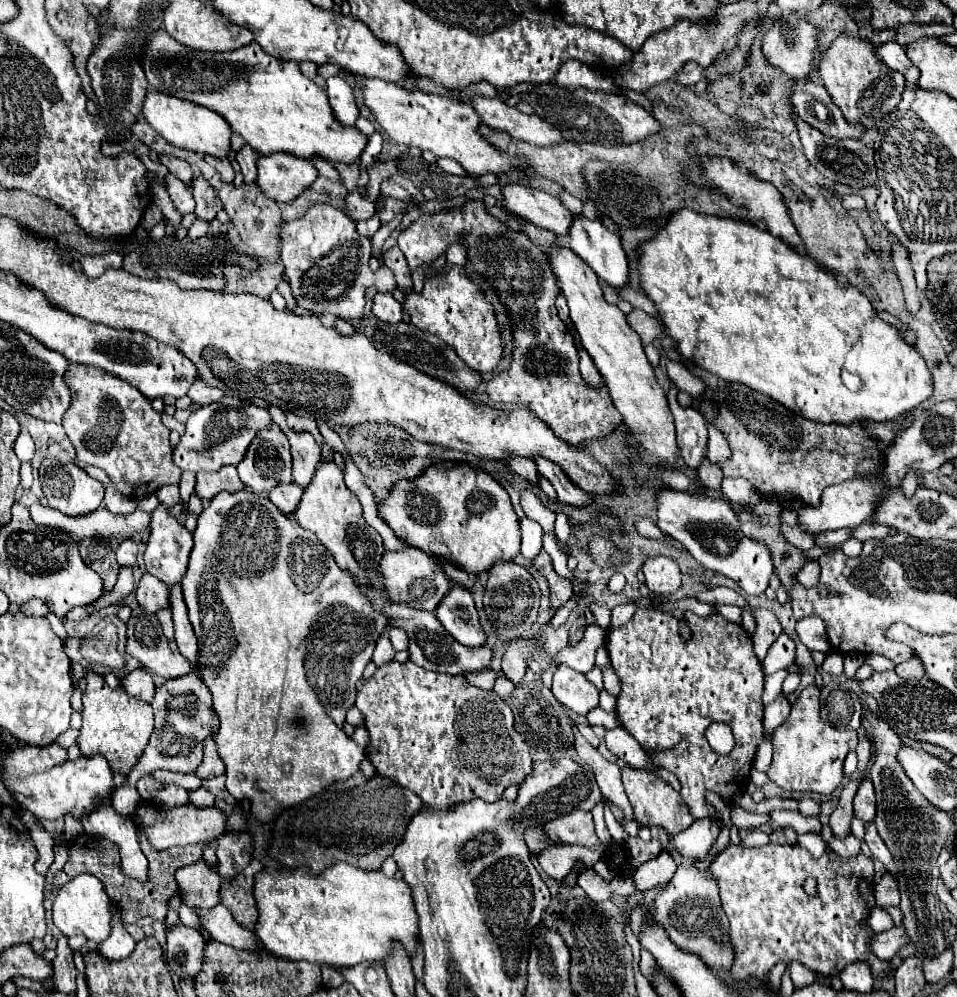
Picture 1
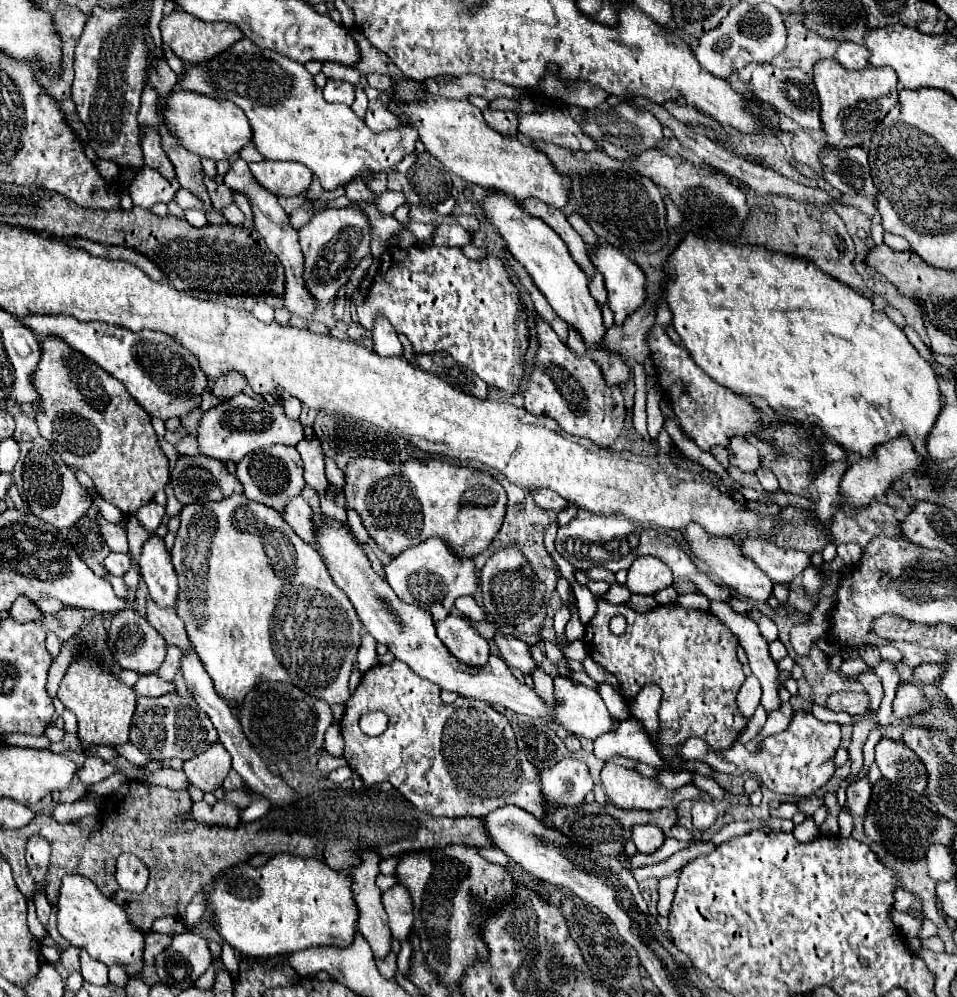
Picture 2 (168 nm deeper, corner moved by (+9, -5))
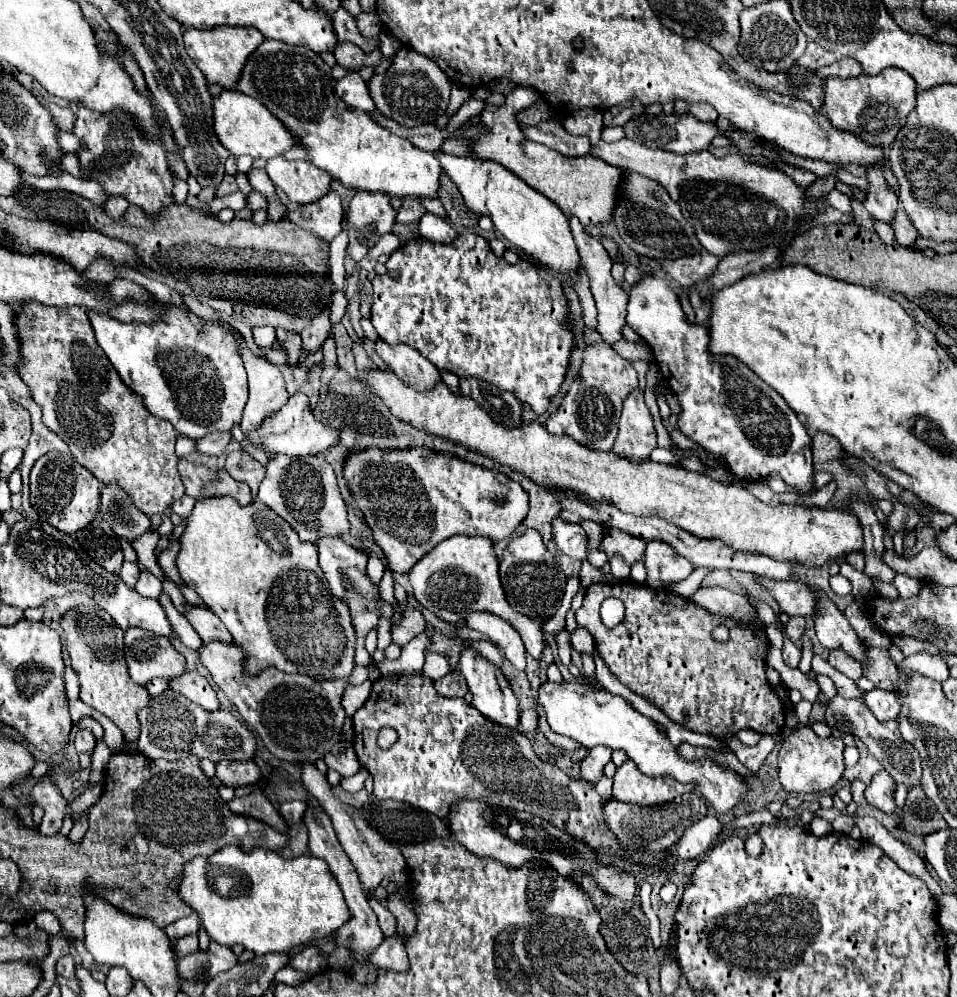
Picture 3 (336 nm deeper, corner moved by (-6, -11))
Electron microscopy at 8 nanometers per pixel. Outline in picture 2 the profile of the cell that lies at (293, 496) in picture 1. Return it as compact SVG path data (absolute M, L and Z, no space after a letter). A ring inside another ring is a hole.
M302 496L292 498L288 506L282 510L282 518L290 524L290 528L308 544L314 544L314 528L312 528L312 510Z

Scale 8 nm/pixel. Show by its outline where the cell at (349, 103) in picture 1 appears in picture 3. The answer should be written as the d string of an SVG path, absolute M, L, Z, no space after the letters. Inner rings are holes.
M349 72L347 76L339 78L337 80L337 86L335 86L339 98L345 100L347 106L351 108L357 108L357 110L363 110L363 112L373 112L375 110L375 104L369 96L369 90L367 90L367 84L365 80L359 76L359 72Z

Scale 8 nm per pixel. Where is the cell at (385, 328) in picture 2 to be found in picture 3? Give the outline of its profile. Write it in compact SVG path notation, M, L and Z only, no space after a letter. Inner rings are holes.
M382 340L375 343L375 350L385 364L411 388L417 392L431 390L437 382L441 382L441 374L427 358L423 358L415 348L405 344L389 346Z

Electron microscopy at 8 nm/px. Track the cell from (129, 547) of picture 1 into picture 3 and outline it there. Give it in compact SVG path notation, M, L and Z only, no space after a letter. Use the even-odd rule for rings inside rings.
M125 562L119 576L121 576L121 580L123 580L127 586L135 588L137 578L139 578L139 566L137 566L137 564L131 564L131 562Z

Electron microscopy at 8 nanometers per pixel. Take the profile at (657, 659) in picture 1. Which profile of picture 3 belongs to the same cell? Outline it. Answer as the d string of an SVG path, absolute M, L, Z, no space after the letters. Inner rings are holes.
M631 580L589 586L583 606L575 612L575 616L577 626L585 626L591 632L597 644L597 652L601 654L605 666L619 678L619 682L659 706L671 720L687 726L689 730L715 738L729 738L737 734L739 696L743 696L743 728L757 730L759 734L779 734L783 730L785 706L765 678L769 640L763 630L753 632L737 620L731 620L727 616L715 616L699 608L691 600L671 592L669 588L659 588L659 592L651 592L651 588L647 588L645 584L635 584ZM609 596L619 598L625 604L625 618L615 628L607 628L599 616L599 606ZM721 622L725 622L731 630L731 638L725 644L711 638L711 630Z

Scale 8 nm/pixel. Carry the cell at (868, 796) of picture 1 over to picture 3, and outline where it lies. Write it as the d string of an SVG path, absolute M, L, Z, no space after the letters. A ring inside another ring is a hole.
M879 770L871 784L865 790L865 798L871 806L883 810L883 812L895 812L895 780L887 774L887 770Z

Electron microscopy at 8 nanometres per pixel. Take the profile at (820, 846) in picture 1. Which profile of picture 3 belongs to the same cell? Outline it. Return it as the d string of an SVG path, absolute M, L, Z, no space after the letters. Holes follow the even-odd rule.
M815 818L815 820L809 824L809 828L811 828L811 832L813 832L815 836L827 836L827 834L833 832L831 824L829 824L825 818Z

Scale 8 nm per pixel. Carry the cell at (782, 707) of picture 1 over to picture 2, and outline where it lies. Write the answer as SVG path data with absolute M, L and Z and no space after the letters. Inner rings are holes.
M720 600L710 602L710 612L726 628L730 628L732 634L736 634L740 646L744 648L752 674L762 684L762 702L760 704L764 706L764 710L768 710L768 712L778 710L782 706L782 702L778 698L778 690L782 688L780 680L778 680L778 668L768 654L768 642L762 638L756 622L746 614L734 612L726 602L720 602Z

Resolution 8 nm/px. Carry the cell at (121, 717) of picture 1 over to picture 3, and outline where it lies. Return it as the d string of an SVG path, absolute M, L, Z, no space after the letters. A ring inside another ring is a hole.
M85 596L75 608L67 610L59 624L67 638L67 650L71 658L71 666L81 682L81 700L105 716L109 716L123 732L127 744L139 738L139 720L137 710L149 702L147 688L135 684L127 672L127 664L123 658L123 630L111 620L107 612L103 612L91 596ZM115 640L115 644L111 644Z

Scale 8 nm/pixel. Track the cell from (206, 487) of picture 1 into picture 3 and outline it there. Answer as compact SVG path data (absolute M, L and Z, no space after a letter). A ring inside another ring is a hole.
M179 458L179 476L185 484L185 492L193 498L231 496L241 506L251 502L249 486L245 482L233 480L225 470L211 470L207 466Z

